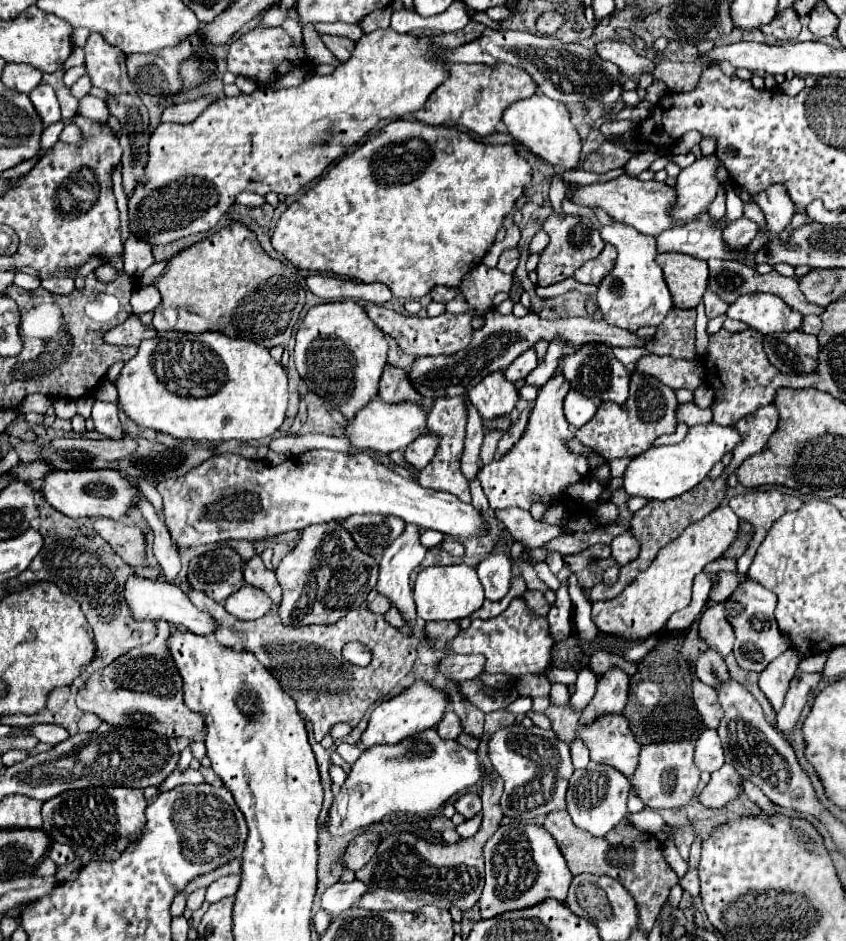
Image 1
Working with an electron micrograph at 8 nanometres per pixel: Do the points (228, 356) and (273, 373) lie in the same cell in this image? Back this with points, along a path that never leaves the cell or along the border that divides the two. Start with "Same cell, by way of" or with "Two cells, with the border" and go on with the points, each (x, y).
Same cell, by way of (247, 363)

